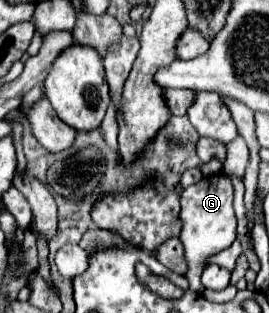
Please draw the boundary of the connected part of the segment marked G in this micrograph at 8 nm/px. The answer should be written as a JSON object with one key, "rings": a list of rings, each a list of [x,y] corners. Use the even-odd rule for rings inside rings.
{"rings":[[[214,174],[214,176],[202,178],[200,184],[194,184],[194,186],[188,186],[186,190],[182,190],[180,202],[182,202],[182,222],[184,222],[180,242],[184,246],[186,260],[190,266],[186,278],[194,292],[204,292],[200,274],[206,266],[208,256],[226,250],[236,240],[237,218],[234,208],[232,208],[234,186],[226,174]]]}

